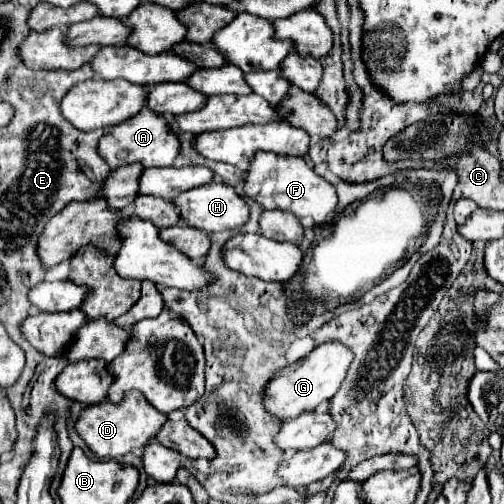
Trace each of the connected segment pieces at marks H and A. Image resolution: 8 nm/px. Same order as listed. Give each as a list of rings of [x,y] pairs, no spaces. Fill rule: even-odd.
[[[212,181],[200,187],[194,187],[190,191],[180,193],[176,199],[172,199],[176,205],[182,221],[194,229],[206,231],[206,233],[216,233],[216,231],[226,231],[226,229],[238,229],[248,221],[248,205],[242,197],[236,195],[234,187],[224,185],[220,181]]]
[[[144,107],[132,119],[126,119],[124,123],[114,125],[110,131],[106,131],[100,137],[100,143],[98,143],[100,157],[114,169],[122,167],[126,163],[128,165],[140,163],[144,167],[170,167],[172,161],[178,157],[178,149],[180,149],[180,141],[176,135],[172,135],[168,131],[166,119],[152,113],[148,107]]]

